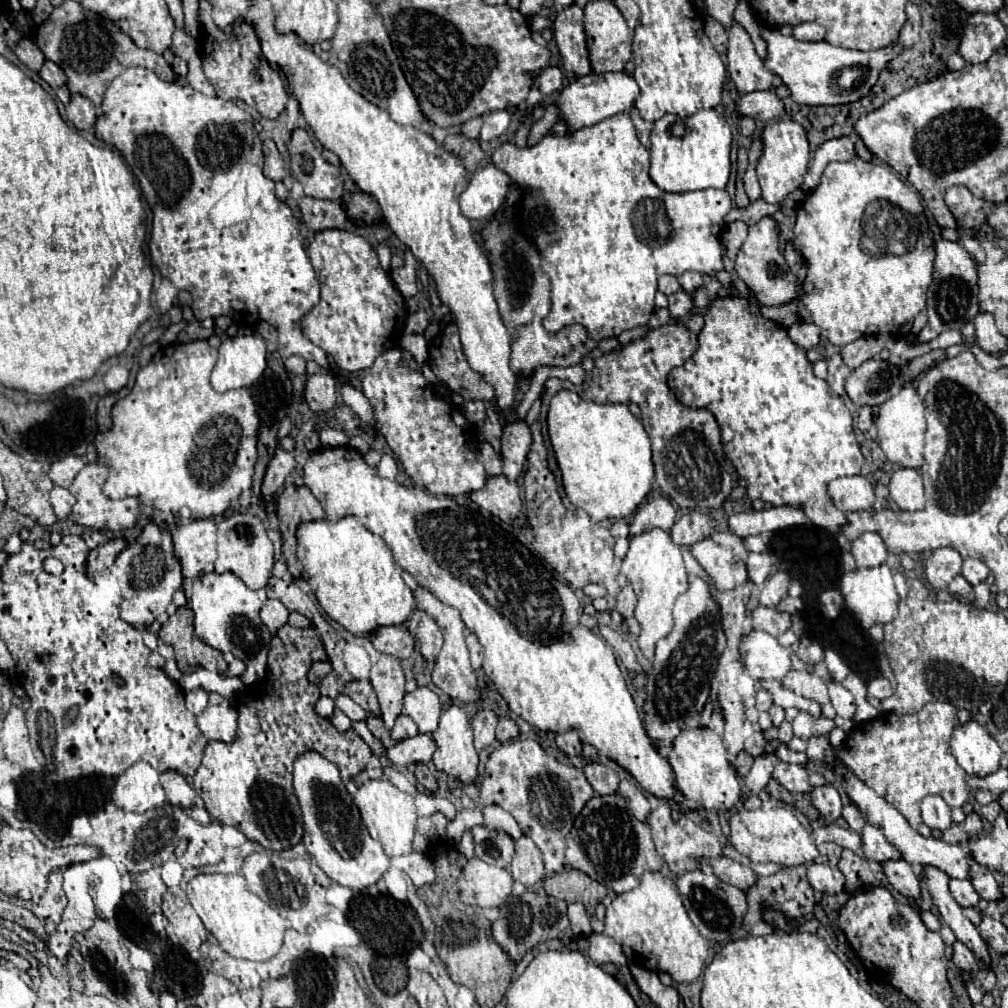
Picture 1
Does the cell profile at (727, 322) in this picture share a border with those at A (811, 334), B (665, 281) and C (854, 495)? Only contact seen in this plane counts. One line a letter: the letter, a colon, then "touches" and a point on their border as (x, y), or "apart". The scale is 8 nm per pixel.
A: touches (793, 341)
B: apart
C: touches (834, 504)

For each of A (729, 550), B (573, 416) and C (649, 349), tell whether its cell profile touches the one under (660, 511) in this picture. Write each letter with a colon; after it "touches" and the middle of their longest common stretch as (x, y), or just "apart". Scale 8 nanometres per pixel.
A: apart
B: touches (640, 505)
C: touches (670, 501)

